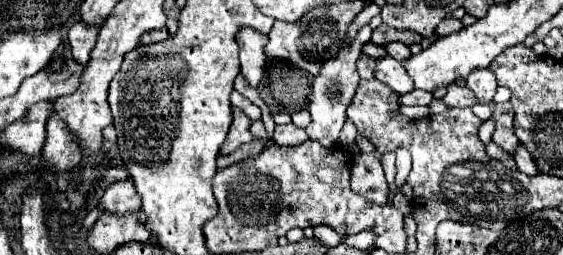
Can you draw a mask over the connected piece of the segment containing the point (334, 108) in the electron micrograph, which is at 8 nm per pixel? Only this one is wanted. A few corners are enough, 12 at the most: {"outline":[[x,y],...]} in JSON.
{"outline":[[344,36],[312,80],[306,132],[336,146],[360,82],[356,60],[371,40]]}

